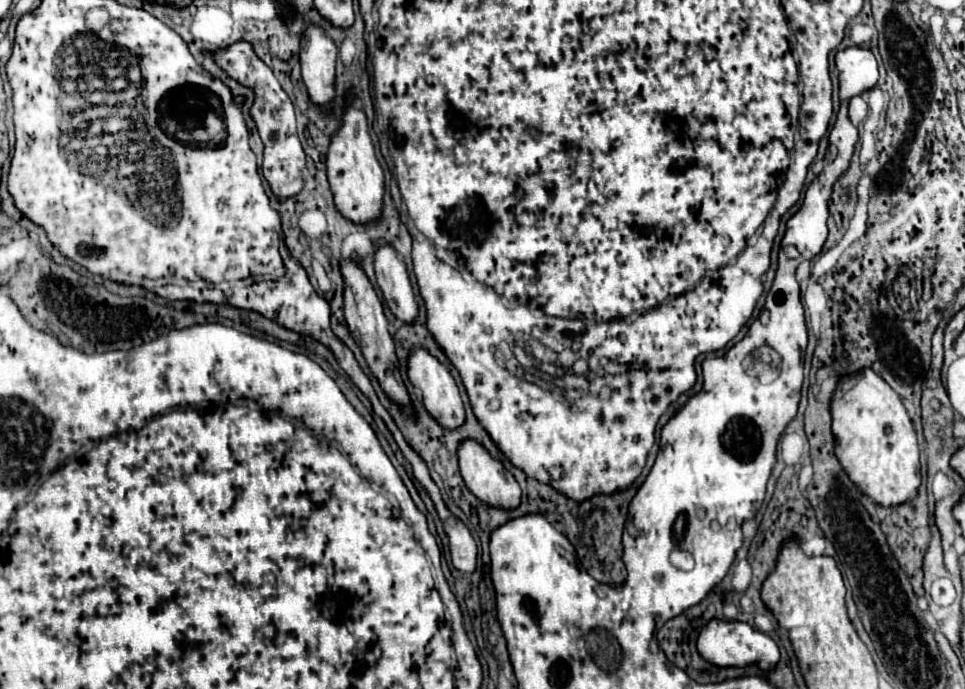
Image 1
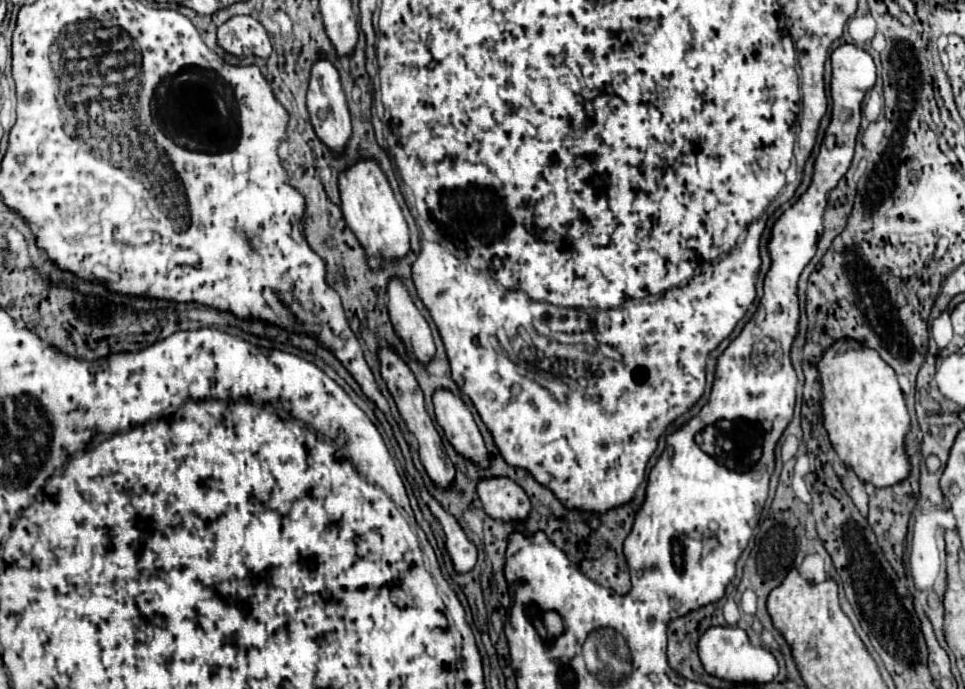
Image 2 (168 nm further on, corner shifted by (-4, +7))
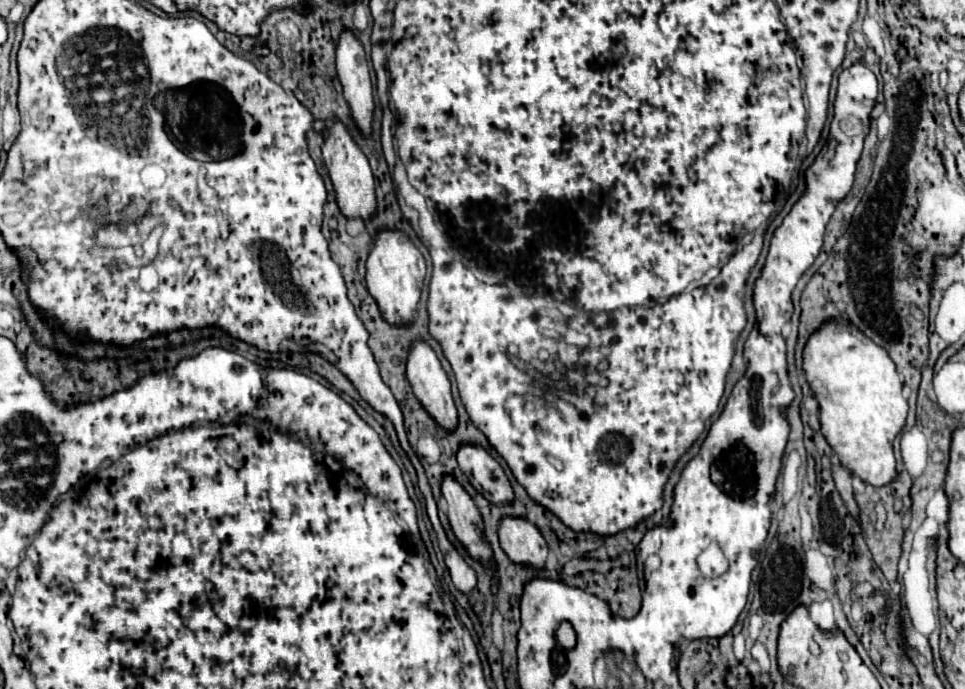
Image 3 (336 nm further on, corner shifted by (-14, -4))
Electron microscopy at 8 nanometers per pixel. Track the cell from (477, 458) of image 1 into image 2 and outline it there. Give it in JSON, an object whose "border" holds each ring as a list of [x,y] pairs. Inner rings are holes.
{"border":[[[509,477],[479,479],[477,495],[489,517],[501,521],[525,519],[529,515],[529,497],[521,485]]]}

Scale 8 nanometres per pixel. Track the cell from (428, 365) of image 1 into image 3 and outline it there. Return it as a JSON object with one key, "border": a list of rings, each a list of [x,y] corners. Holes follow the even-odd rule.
{"border":[[[461,446],[457,452],[459,468],[469,478],[471,486],[491,504],[507,504],[513,500],[513,488],[499,466],[483,448],[479,446]]]}

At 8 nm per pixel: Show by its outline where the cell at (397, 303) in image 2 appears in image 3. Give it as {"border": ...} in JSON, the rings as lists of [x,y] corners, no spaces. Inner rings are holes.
{"border":[[[423,340],[415,342],[411,346],[411,352],[409,352],[409,360],[407,360],[407,380],[413,388],[413,394],[417,396],[419,404],[427,410],[427,414],[447,432],[453,432],[459,424],[457,420],[457,408],[453,404],[453,398],[451,398],[451,384],[449,384],[449,378],[445,374],[445,370],[441,368],[441,362],[439,358],[435,356],[435,352],[431,350],[429,344],[425,344]]]}

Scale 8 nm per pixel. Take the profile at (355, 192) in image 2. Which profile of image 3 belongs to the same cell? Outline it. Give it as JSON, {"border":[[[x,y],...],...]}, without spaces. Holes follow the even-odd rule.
{"border":[[[381,230],[375,240],[375,248],[367,258],[367,288],[375,298],[381,316],[393,326],[409,326],[415,320],[417,304],[421,298],[421,286],[425,278],[425,260],[421,252],[401,240],[399,230]]]}

